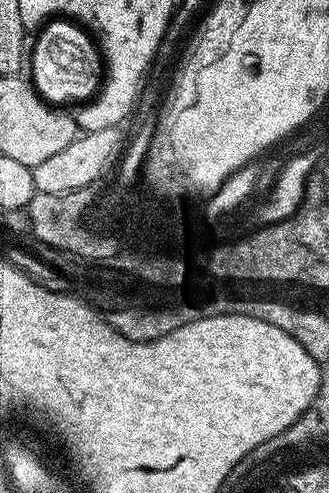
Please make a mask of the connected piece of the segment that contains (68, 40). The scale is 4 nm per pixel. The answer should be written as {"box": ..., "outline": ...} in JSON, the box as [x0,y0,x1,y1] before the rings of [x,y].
{"box":[33,19,103,103],"outline":[[[69,19],[50,20],[41,31],[33,41],[33,88],[50,103],[84,103],[90,100],[103,81],[103,58],[94,38],[82,26]]]}

